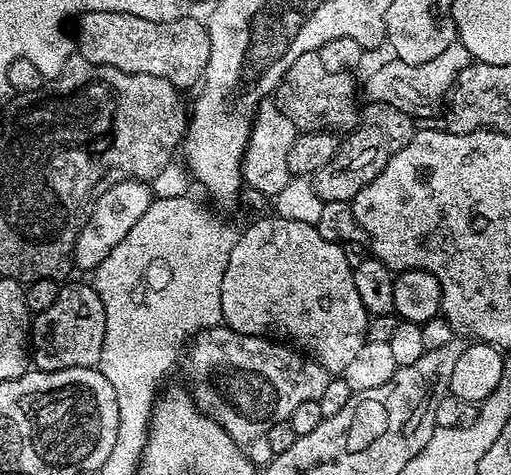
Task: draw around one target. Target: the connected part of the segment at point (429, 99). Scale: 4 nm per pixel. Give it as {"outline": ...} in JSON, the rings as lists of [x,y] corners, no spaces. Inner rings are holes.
{"outline":[[[456,42],[437,55],[437,58],[421,65],[410,65],[396,58],[389,60],[388,64],[373,69],[364,84],[362,81],[362,95],[364,92],[367,98],[373,98],[374,103],[397,106],[397,110],[408,112],[413,118],[420,118],[419,116],[435,116],[438,112],[440,115],[455,79],[461,74],[461,70],[472,63],[473,58],[463,44]]]}

